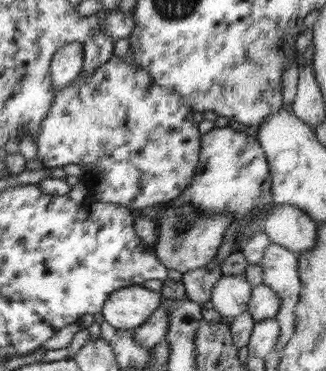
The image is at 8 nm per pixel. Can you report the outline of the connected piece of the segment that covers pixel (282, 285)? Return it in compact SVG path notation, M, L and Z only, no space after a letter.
M269 242L260 265L263 267L264 284L273 288L281 300L279 314L275 317L281 326L281 333L274 348L281 354L287 341L293 337L293 329L295 329L293 307L297 305L302 289L299 261L297 255L294 255L289 248Z

